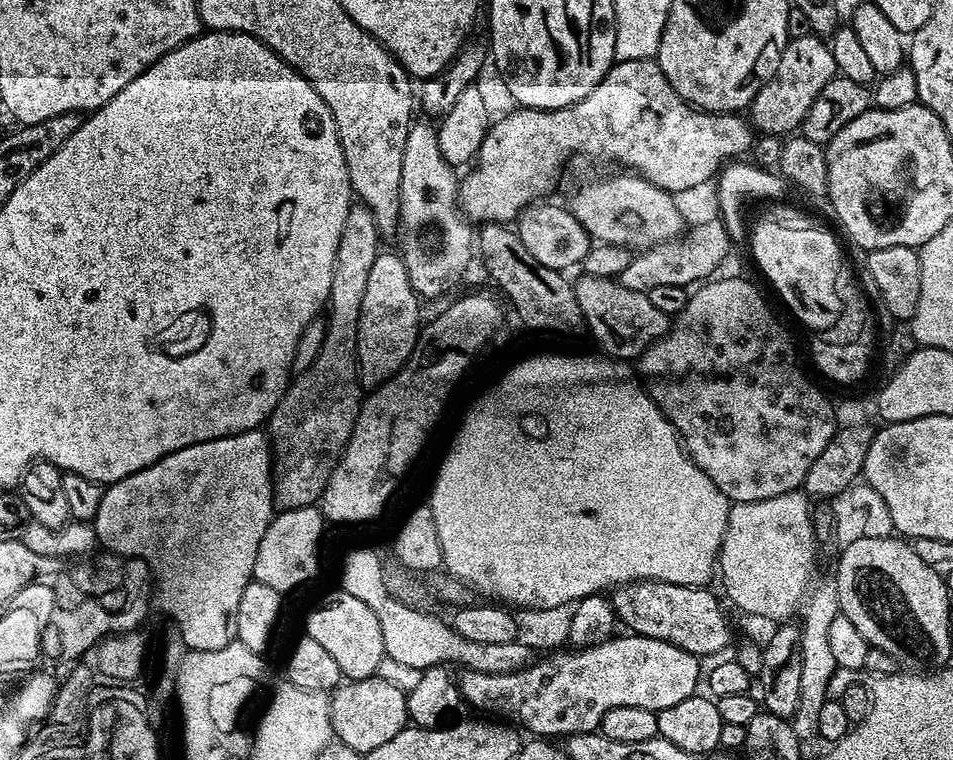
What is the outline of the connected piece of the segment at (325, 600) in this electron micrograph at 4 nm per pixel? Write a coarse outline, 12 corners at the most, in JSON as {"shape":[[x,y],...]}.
{"shape":[[339,590],[309,610],[303,631],[345,681],[377,675],[382,626]]}

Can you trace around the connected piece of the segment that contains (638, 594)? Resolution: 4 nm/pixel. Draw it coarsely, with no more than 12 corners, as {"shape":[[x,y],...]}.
{"shape":[[657,580],[611,593],[629,633],[715,657],[732,632],[707,587]]}

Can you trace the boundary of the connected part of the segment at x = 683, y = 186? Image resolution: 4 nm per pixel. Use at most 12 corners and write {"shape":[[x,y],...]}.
{"shape":[[655,59],[493,119],[458,199],[508,224],[575,152],[677,194],[753,147]]}

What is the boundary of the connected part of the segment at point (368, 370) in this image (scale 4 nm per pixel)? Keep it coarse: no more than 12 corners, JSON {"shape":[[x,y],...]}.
{"shape":[[399,251],[374,258],[356,343],[365,389],[408,363],[421,297]]}

